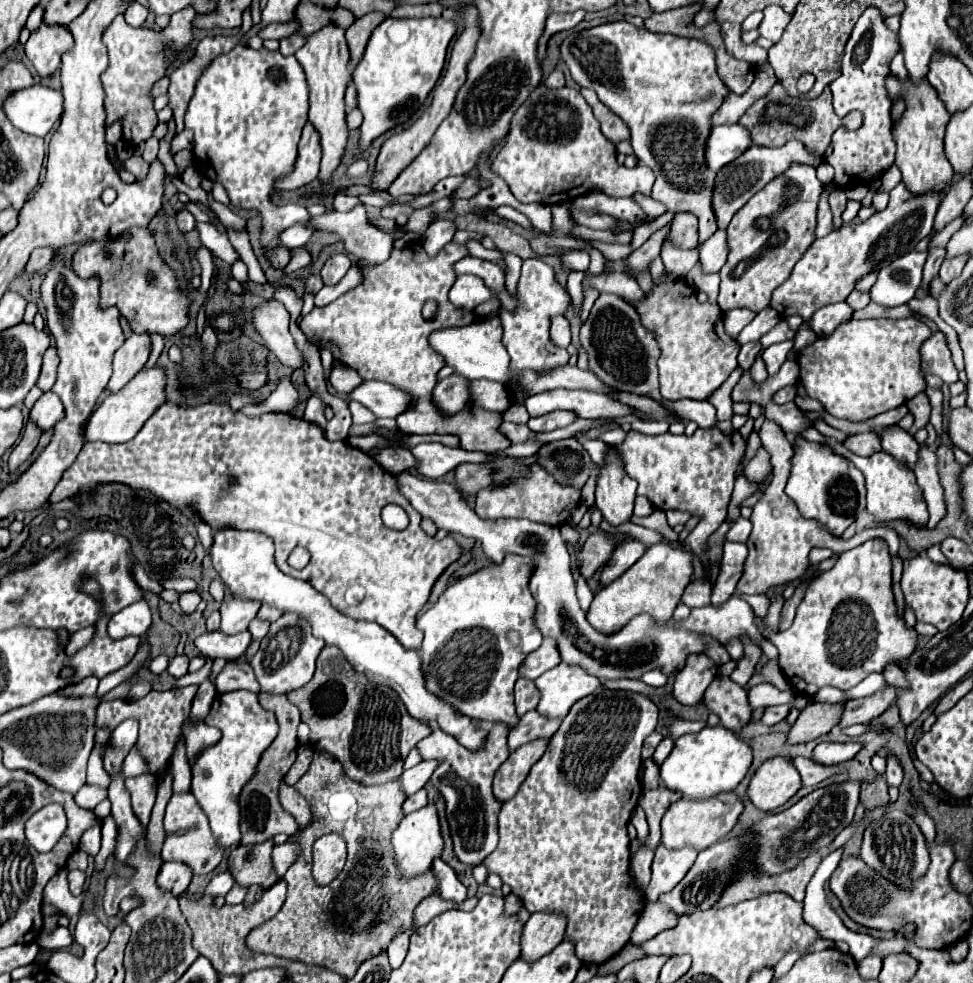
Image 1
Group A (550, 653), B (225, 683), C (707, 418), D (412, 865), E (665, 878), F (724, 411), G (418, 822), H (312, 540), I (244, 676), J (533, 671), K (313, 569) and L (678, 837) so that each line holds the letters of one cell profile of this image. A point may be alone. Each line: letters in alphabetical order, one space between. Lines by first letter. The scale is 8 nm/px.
A J
B I
C
D G
E
F
H K
L

